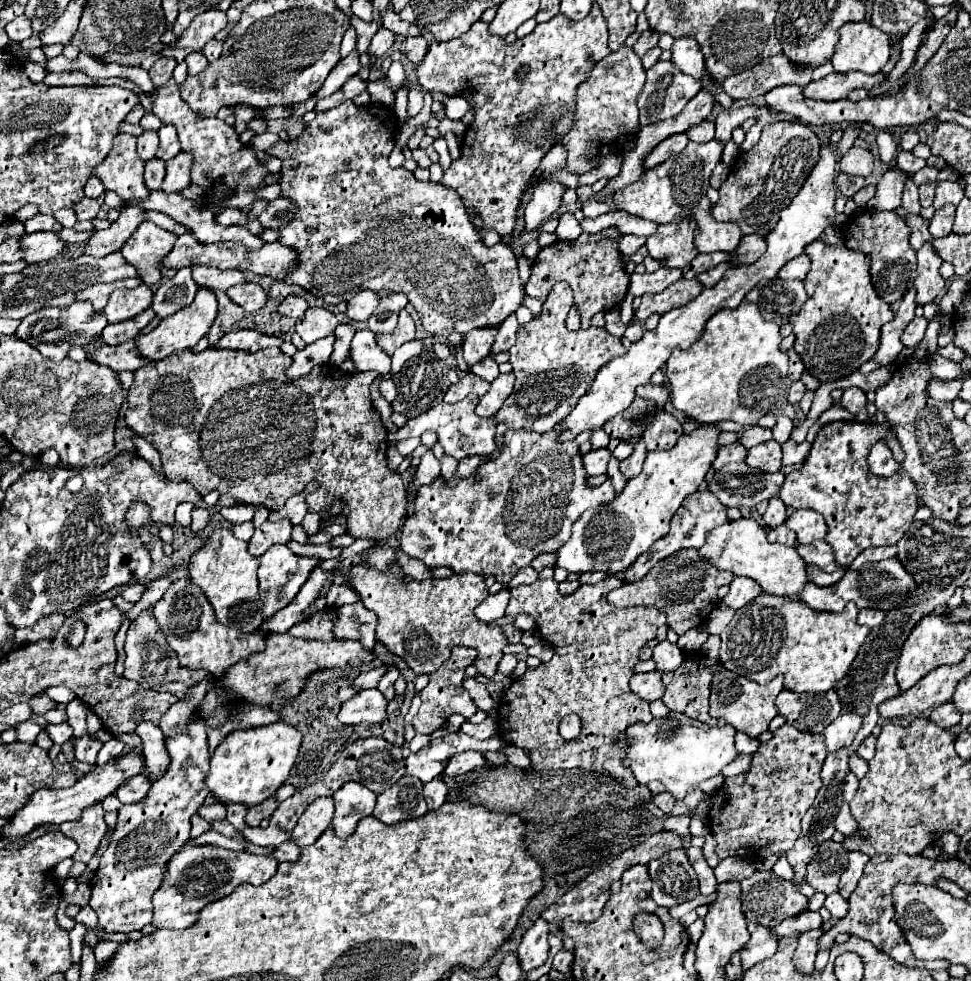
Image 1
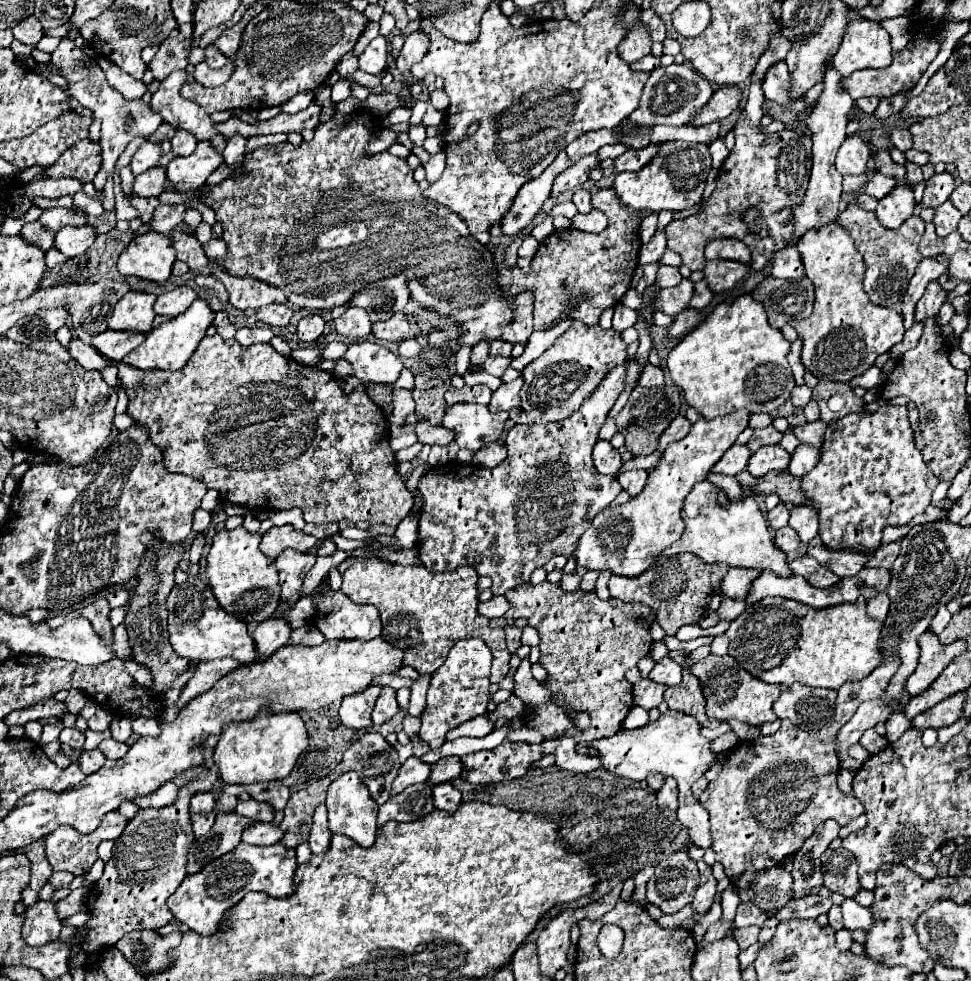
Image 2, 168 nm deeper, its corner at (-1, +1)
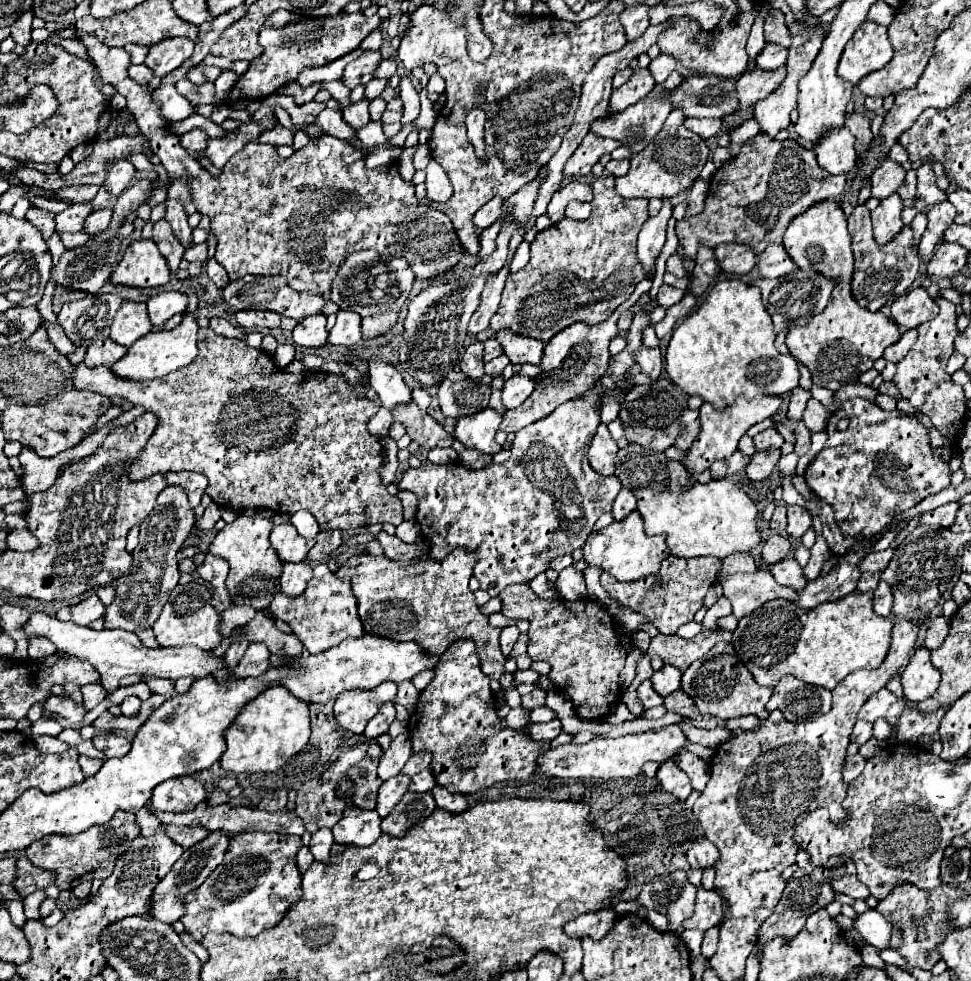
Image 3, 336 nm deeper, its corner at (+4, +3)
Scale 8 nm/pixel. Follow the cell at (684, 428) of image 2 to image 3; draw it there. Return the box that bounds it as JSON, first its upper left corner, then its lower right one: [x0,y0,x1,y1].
[675,410,699,450]

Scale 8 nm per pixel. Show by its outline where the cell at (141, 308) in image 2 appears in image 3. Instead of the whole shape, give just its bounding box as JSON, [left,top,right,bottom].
[111,300,153,346]

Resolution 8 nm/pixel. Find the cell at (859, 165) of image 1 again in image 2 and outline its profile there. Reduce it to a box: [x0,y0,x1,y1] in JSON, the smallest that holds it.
[836,136,870,174]

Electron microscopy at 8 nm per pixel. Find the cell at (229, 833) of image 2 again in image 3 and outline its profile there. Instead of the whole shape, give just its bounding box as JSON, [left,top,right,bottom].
[151,830,229,924]

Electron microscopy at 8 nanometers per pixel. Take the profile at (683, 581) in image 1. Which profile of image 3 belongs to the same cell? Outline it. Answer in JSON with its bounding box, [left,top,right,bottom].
[601,556,721,634]

